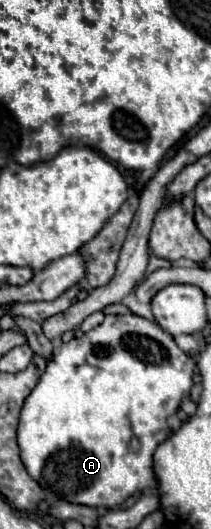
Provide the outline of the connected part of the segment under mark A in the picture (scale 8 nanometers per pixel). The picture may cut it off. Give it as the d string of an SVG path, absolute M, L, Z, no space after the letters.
M105 316L103 324L99 324L95 330L89 330L69 342L63 342L59 352L53 352L51 360L47 362L45 372L41 374L39 382L31 390L31 394L25 398L21 416L19 416L19 426L17 426L17 444L21 450L21 462L25 464L29 476L43 488L47 494L53 494L61 500L73 502L73 504L83 504L91 508L115 508L125 502L127 496L141 492L149 486L155 486L155 474L153 474L153 452L155 448L167 438L167 416L173 414L179 408L179 402L183 396L189 394L193 386L193 368L195 362L189 358L183 350L177 348L173 338L165 334L155 322L149 322L147 318L139 316Z

